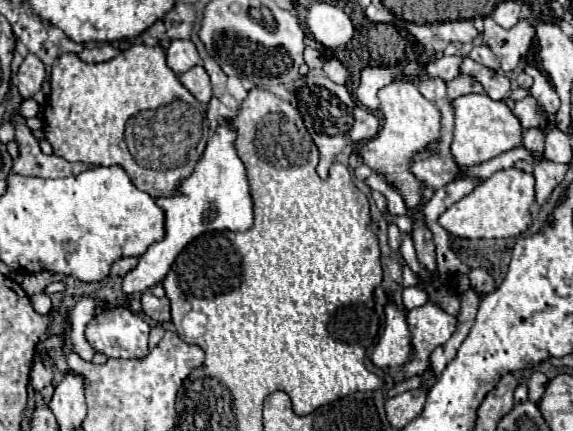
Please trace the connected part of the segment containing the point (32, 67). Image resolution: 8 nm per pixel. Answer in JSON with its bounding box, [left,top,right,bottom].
[17,53,45,99]

